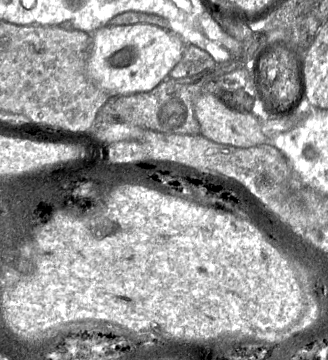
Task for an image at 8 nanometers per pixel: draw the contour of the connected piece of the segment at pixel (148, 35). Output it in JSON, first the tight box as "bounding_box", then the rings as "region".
{"bounding_box":[87,24,185,97],"region":[[[151,24],[104,26],[91,34],[91,47],[87,56],[87,76],[110,97],[148,92],[169,77],[171,70],[181,61],[185,43],[161,27]]]}

